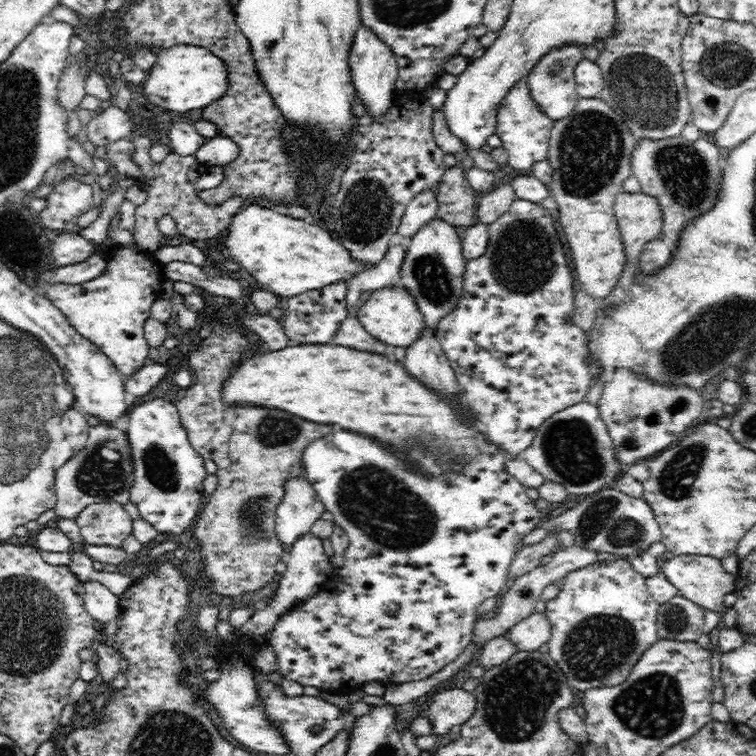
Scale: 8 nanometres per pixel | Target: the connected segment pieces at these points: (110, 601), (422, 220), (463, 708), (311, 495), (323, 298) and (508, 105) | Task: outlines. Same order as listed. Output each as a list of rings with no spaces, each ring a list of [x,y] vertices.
[[[94,580],[83,582],[85,586],[84,605],[86,611],[101,628],[119,617],[119,597],[108,587]]]
[[[432,187],[414,196],[406,205],[394,241],[405,242],[414,236],[426,222],[434,220],[437,217],[438,205]]]
[[[462,688],[436,693],[423,715],[432,725],[432,734],[446,734],[456,724],[464,724],[476,708],[476,697]]]
[[[305,476],[292,477],[290,480],[286,480],[284,482],[284,493],[286,493],[284,494],[284,500],[277,507],[274,532],[281,546],[289,551],[292,544],[296,540],[300,540],[304,534],[308,534],[312,525],[321,519],[325,507]]]
[[[344,280],[338,284],[328,284],[328,286],[318,288],[316,291],[306,291],[288,298],[288,308],[284,310],[281,319],[284,321],[282,327],[290,339],[290,345],[332,343],[340,323],[349,317],[345,307],[348,283],[349,280]]]
[[[520,79],[512,85],[497,108],[496,135],[502,141],[501,147],[508,153],[507,164],[516,173],[529,173],[534,163],[548,158],[551,131],[555,121],[548,118],[532,100],[526,81]]]

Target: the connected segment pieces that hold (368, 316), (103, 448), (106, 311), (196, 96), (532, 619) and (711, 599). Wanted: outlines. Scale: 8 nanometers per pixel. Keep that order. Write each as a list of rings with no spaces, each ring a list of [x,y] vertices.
[[[388,286],[374,291],[357,310],[355,317],[361,322],[368,334],[390,347],[407,347],[419,337],[424,327],[428,327],[414,297],[404,287]]]
[[[104,421],[91,426],[84,448],[73,453],[56,469],[57,504],[54,509],[58,519],[76,520],[76,516],[90,504],[118,502],[126,505],[131,502],[130,492],[134,485],[134,472],[132,451],[126,432]]]
[[[117,244],[102,254],[106,259],[107,270],[97,278],[80,284],[52,283],[42,294],[46,295],[80,335],[90,339],[115,364],[118,372],[128,378],[148,360],[148,344],[144,336],[144,321],[151,317],[150,307],[154,300],[160,298],[158,284],[162,274],[156,271],[156,263],[152,253],[133,247],[131,244]]]
[[[191,44],[156,50],[157,62],[148,71],[139,88],[142,94],[154,106],[174,112],[188,112],[203,109],[208,104],[220,100],[228,92],[228,74],[226,64],[207,48]]]
[[[534,612],[516,623],[507,634],[518,647],[518,651],[535,651],[550,640],[550,622],[544,613]]]
[[[680,555],[670,560],[661,560],[660,572],[678,589],[680,595],[684,596],[700,606],[718,612],[721,615],[726,610],[724,596],[735,592],[736,577],[726,572],[719,559],[702,555]]]

